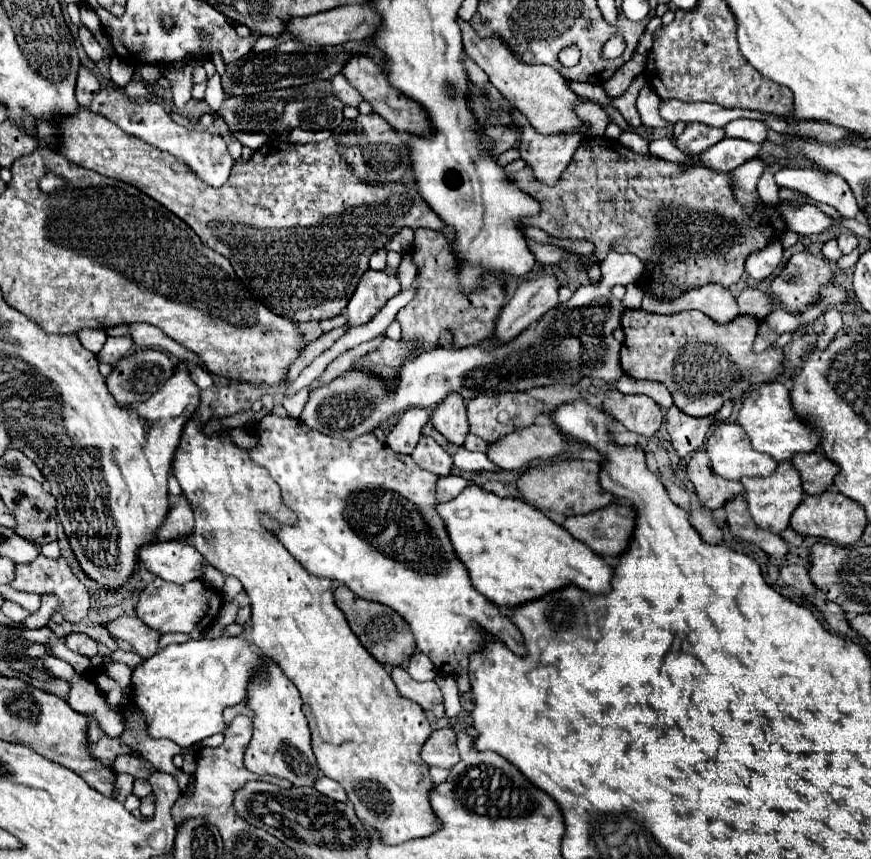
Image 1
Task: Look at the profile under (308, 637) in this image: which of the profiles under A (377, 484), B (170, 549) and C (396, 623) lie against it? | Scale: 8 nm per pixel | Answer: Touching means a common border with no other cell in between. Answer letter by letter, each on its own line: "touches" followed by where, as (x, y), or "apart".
A: touches (281, 522)
B: touches (194, 548)
C: touches (353, 632)

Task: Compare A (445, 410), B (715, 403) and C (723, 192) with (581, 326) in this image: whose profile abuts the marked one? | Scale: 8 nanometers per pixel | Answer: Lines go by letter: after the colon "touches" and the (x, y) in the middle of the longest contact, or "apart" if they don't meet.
A: touches (447, 394)
B: touches (619, 359)
C: touches (630, 253)

